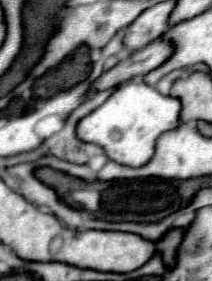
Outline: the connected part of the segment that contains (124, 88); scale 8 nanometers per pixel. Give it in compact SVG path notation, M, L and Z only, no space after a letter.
M129 81L117 87L117 91L93 113L89 113L77 125L77 137L85 143L101 145L105 155L127 167L143 167L155 155L155 143L161 133L177 129L181 125L181 103L173 97L161 95L155 87L139 81Z

